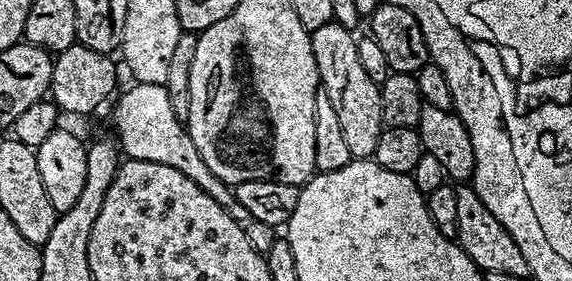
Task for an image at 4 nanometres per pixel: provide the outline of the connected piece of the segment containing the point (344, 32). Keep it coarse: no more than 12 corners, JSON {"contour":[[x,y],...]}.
{"contour":[[311,32],[321,91],[351,157],[373,157],[384,127],[380,85],[360,66],[355,33]]}

